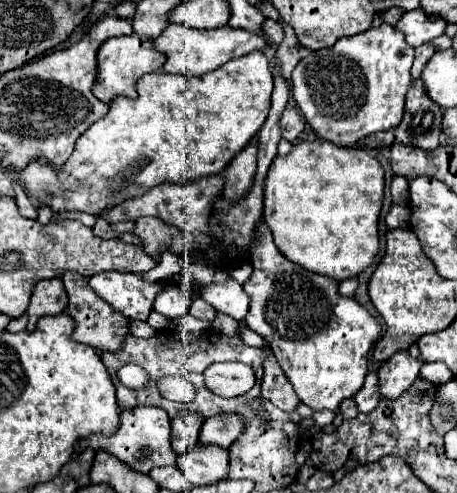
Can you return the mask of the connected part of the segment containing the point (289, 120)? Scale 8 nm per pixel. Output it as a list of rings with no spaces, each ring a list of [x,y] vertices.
[[[286,108],[282,112],[282,118],[280,118],[280,126],[282,126],[282,138],[288,140],[288,142],[294,142],[298,138],[298,134],[304,130],[304,120],[300,118],[300,114],[296,110],[290,110]]]

